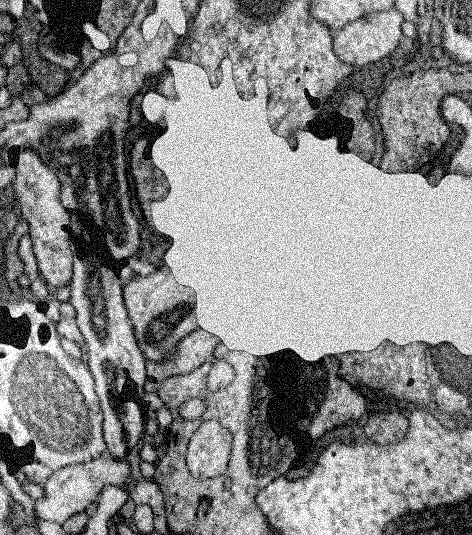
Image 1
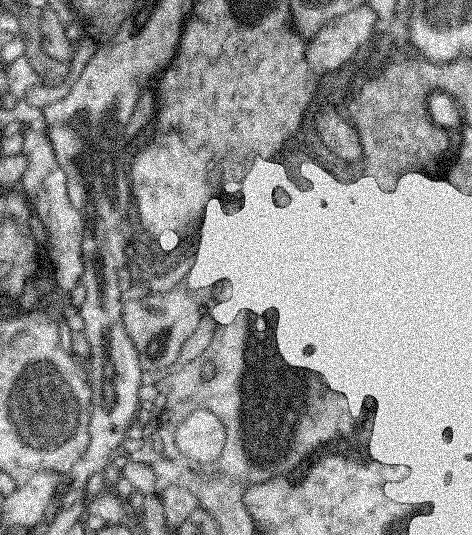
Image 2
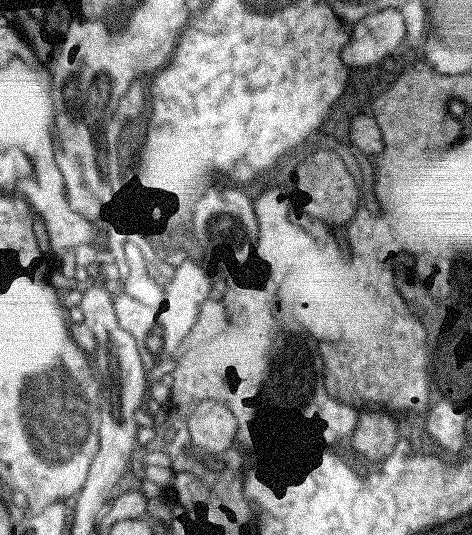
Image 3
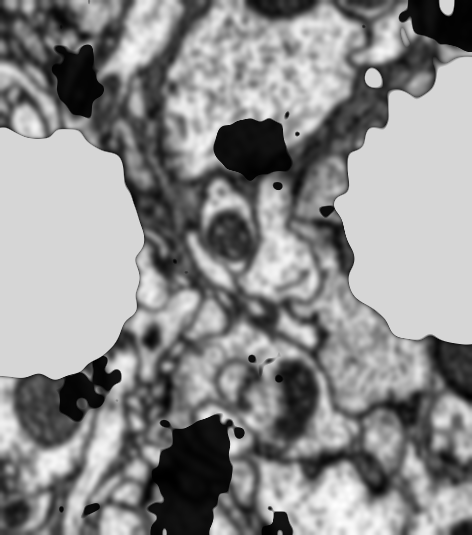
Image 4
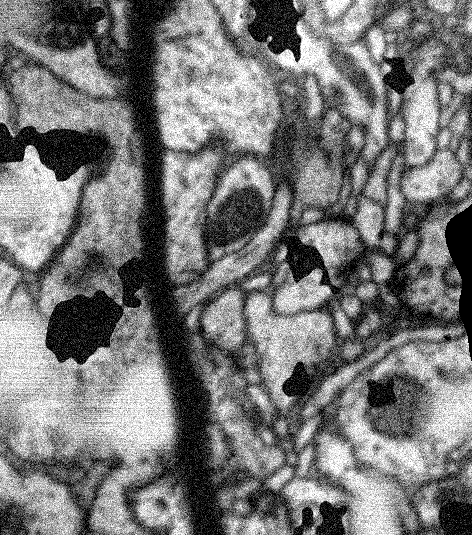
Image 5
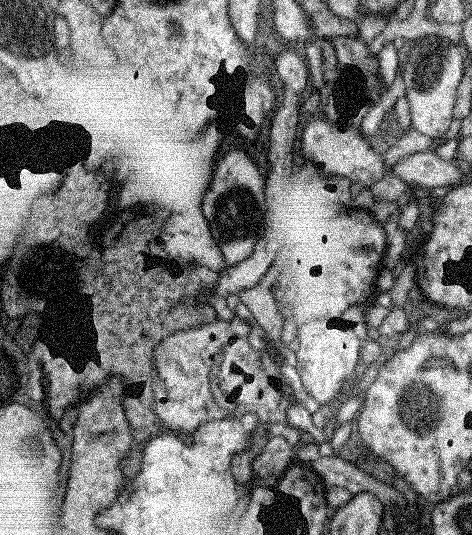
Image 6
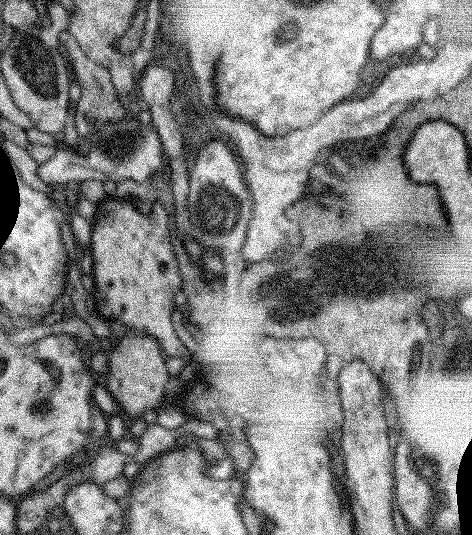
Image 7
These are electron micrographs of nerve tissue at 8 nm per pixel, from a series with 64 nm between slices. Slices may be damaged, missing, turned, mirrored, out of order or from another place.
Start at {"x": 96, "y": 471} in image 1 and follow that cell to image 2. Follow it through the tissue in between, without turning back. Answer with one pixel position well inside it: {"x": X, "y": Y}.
{"x": 26, "y": 507}

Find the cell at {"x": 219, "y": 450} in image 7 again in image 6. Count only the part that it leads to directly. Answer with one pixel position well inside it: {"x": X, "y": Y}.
{"x": 276, "y": 456}

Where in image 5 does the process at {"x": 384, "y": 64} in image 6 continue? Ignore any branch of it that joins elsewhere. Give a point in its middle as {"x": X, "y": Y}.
{"x": 375, "y": 42}

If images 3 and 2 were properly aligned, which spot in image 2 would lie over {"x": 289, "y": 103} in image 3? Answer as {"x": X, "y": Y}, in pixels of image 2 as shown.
{"x": 269, "y": 108}

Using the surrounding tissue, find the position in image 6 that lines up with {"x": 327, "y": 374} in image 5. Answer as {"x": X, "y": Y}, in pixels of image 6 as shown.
{"x": 356, "y": 372}

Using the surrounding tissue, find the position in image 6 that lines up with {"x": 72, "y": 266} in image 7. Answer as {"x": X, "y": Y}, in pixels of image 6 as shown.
{"x": 411, "y": 264}

